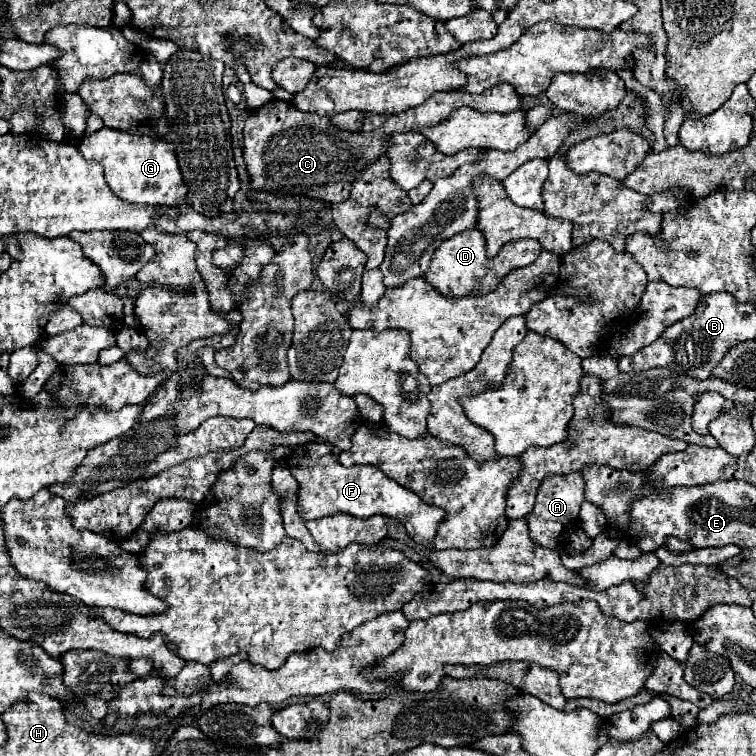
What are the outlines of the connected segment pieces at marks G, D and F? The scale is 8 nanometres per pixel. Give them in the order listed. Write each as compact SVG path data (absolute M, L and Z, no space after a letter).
M102 127L92 135L84 135L80 141L80 153L84 159L94 159L104 167L106 183L112 193L122 201L134 205L170 205L174 207L186 197L188 187L184 185L176 147L164 139L150 139L148 135L124 133L110 127Z
M478 229L458 233L446 239L436 249L428 271L424 273L424 281L432 285L436 291L440 291L444 297L466 297L470 293L484 295L486 291L496 289L504 279L504 275L508 275L512 269L520 269L532 263L532 239L518 239L508 243L508 247L510 245L516 249L502 249L494 259L488 259L486 243Z
M308 443L292 449L286 457L286 467L298 481L298 513L304 521L320 519L330 513L348 513L360 519L380 513L398 519L416 543L428 547L434 541L436 527L444 519L442 509L426 505L418 495L388 479L376 467L342 467L328 443Z

